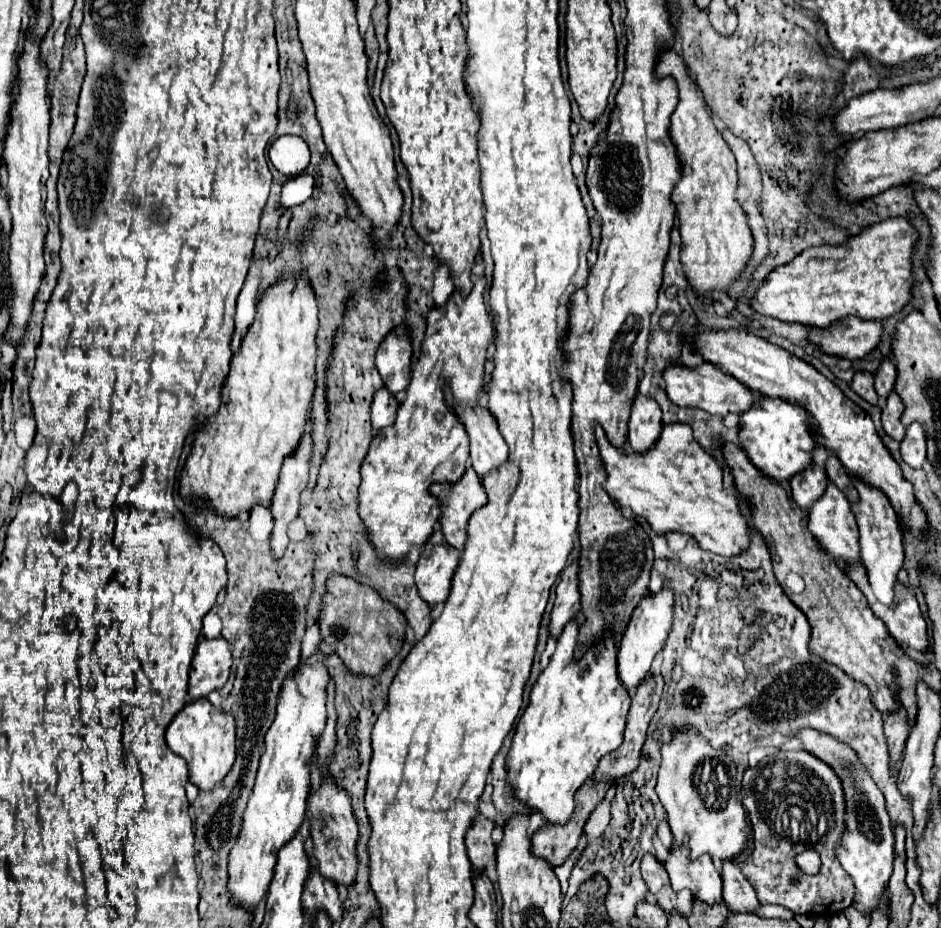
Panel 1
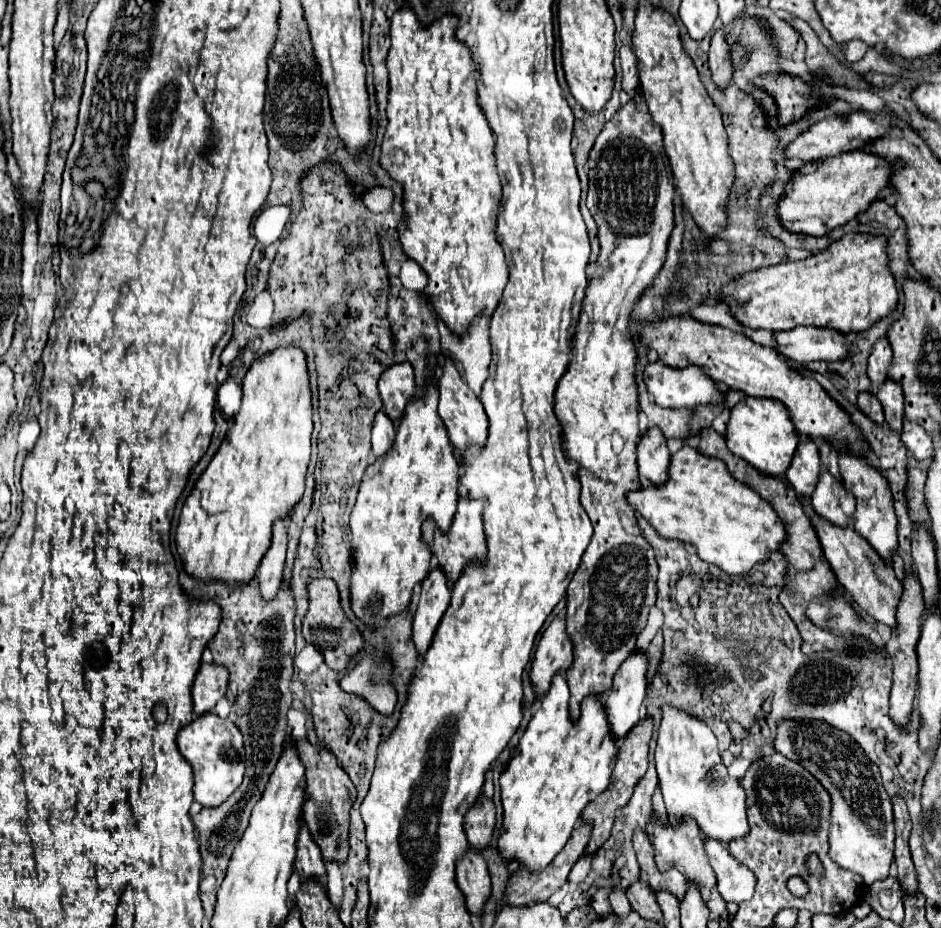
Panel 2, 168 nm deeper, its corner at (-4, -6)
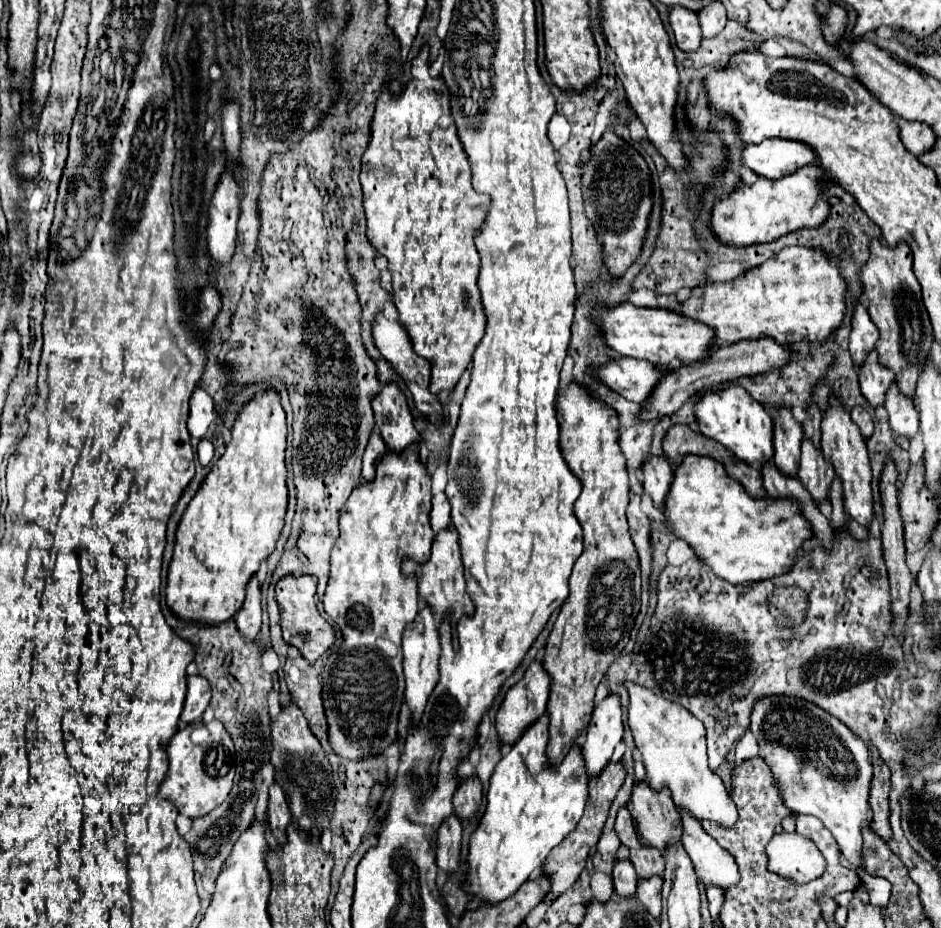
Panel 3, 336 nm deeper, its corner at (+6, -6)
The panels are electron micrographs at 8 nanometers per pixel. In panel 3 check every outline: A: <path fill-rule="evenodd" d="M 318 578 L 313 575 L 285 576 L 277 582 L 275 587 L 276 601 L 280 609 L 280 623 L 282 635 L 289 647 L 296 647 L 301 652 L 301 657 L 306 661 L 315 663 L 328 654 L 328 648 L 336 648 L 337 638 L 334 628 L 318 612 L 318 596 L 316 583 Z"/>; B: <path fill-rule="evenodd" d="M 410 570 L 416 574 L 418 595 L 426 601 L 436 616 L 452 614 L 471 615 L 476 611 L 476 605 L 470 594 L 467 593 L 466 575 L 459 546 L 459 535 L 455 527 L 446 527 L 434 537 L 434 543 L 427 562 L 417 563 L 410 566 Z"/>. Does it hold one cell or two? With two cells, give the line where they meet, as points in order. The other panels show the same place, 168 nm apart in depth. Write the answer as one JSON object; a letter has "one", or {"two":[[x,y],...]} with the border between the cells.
{"A":"one","B":"one"}

